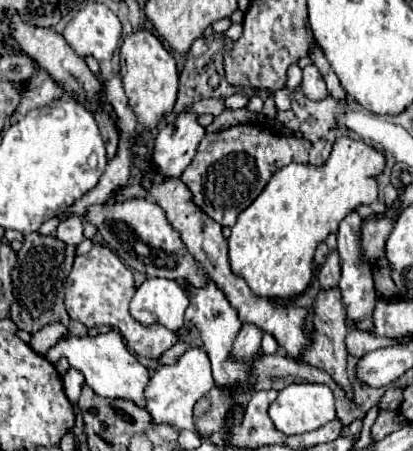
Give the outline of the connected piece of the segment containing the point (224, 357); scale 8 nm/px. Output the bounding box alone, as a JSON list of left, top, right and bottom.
[185,280,261,394]

